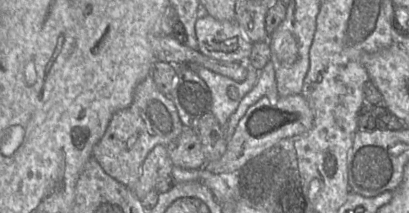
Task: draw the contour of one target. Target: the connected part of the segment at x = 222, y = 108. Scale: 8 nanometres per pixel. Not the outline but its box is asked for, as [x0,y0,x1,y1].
[197,61,259,128]

